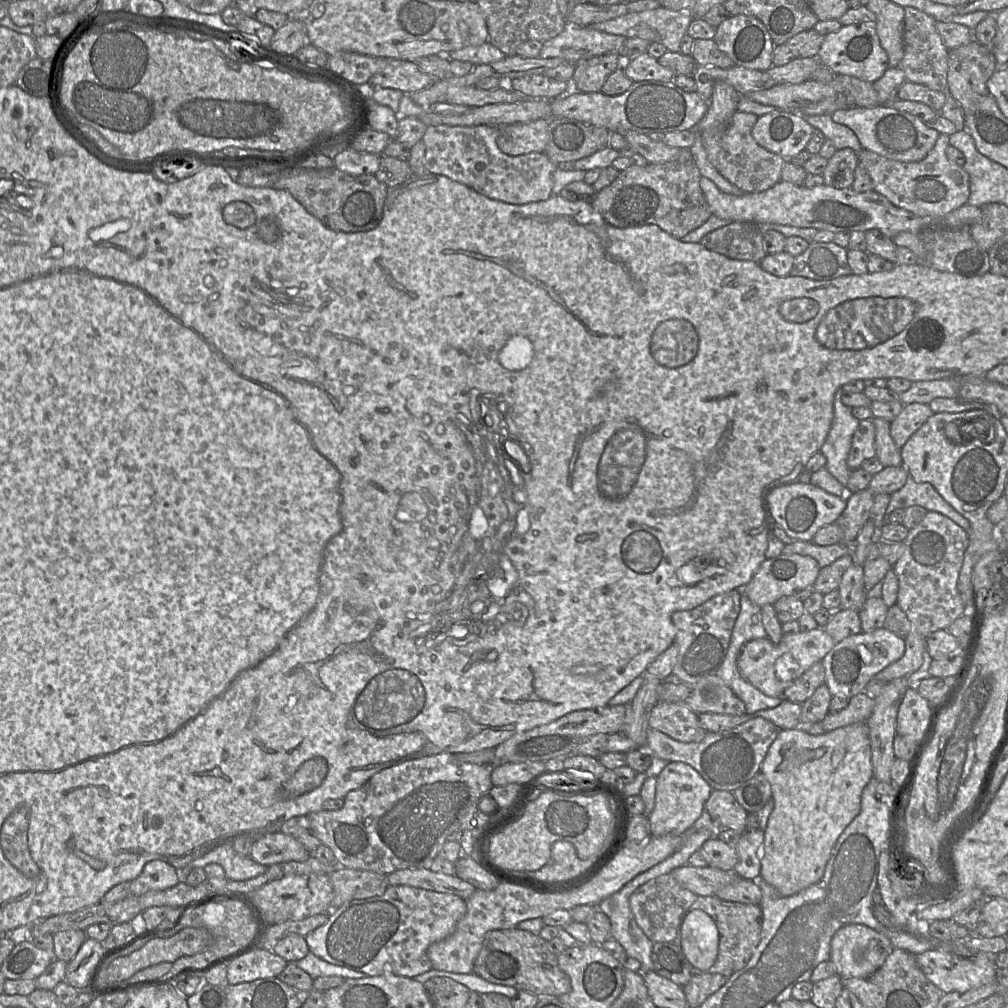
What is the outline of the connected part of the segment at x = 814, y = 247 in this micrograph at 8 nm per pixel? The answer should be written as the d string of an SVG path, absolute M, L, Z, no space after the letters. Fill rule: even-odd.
M811 241L808 248L794 257L789 276L812 280L831 280L853 274L847 259L847 249L833 241L818 243Z

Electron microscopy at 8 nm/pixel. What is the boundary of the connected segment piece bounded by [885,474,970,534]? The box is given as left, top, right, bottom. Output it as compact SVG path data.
M908 474L904 486L891 494L885 511L885 521L887 522L888 516L895 509L906 509L910 506L921 506L927 511L938 512L954 521L969 534L970 523L965 517L947 503L930 483L918 483Z

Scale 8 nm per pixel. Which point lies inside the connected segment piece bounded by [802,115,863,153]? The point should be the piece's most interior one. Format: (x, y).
(841, 136)

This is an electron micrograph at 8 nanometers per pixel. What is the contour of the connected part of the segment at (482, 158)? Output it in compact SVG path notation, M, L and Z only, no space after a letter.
M487 124L477 126L428 126L421 139L425 145L426 171L447 176L484 196L510 204L522 205L550 198L553 195L553 173L557 165L544 152L531 152L518 156L505 154L497 145L498 134L498 126Z

